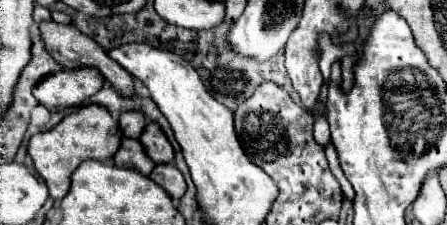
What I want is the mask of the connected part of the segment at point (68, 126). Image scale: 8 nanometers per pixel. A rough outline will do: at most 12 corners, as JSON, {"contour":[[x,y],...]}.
{"contour":[[101,104],[29,140],[53,200],[83,160],[111,160],[119,122]]}

